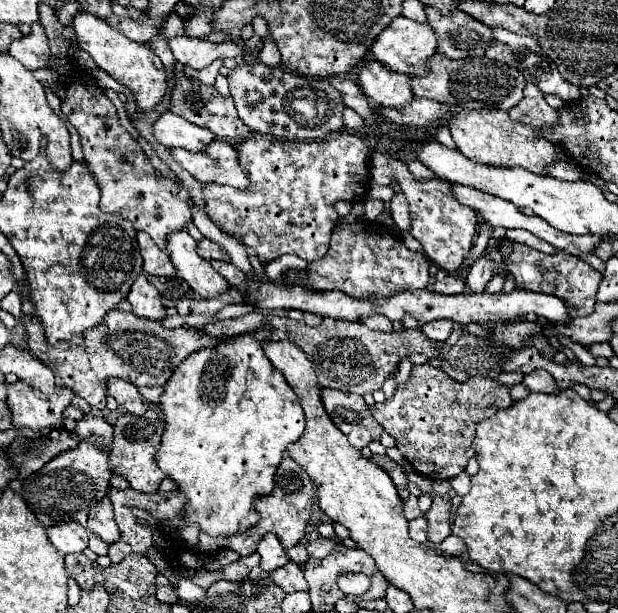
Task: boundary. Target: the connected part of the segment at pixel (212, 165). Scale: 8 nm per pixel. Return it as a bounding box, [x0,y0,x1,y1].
[172,141,248,189]

